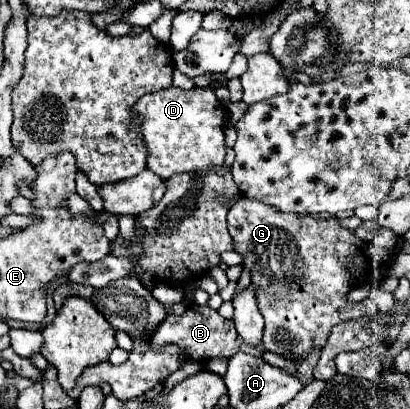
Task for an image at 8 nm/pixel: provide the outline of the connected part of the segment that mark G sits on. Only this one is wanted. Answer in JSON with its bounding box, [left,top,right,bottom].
[228,196,394,360]

